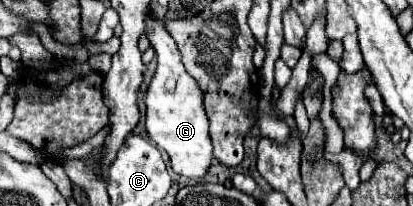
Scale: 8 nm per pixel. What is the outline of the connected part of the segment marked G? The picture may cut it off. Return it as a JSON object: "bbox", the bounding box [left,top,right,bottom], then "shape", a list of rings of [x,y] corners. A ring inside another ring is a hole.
{"bbox":[145,18,213,180],"shape":[[[151,18],[147,38],[151,40],[151,46],[157,54],[157,72],[145,94],[149,138],[169,154],[173,172],[193,180],[203,178],[213,164],[213,144],[209,136],[209,118],[205,114],[201,88],[187,74],[174,40],[161,24],[155,24]],[[173,50],[177,50],[177,54],[173,54]]]}

